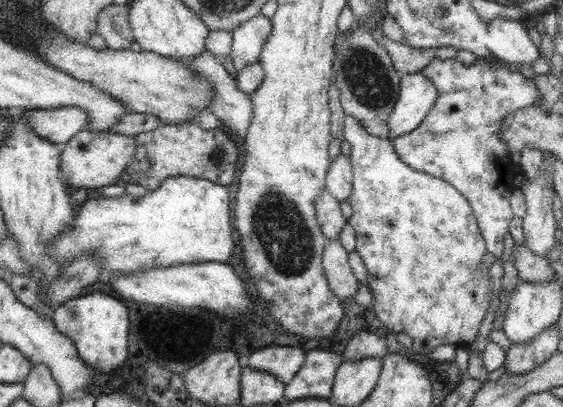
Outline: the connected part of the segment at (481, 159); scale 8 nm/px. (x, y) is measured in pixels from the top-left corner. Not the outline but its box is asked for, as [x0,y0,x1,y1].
[393,58,541,258]

